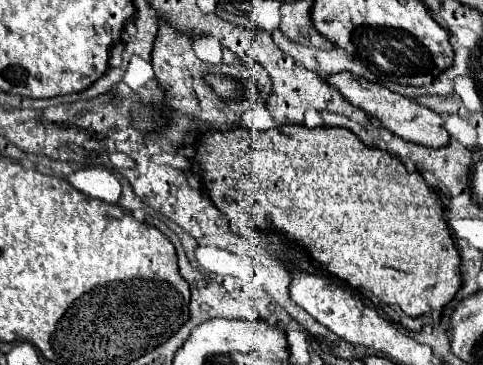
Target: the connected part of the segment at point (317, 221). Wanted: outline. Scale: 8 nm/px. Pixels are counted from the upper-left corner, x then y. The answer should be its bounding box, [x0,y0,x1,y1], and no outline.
[193,125,461,331]

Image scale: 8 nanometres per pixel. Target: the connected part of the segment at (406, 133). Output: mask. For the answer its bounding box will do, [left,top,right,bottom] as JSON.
[327,73,449,147]

